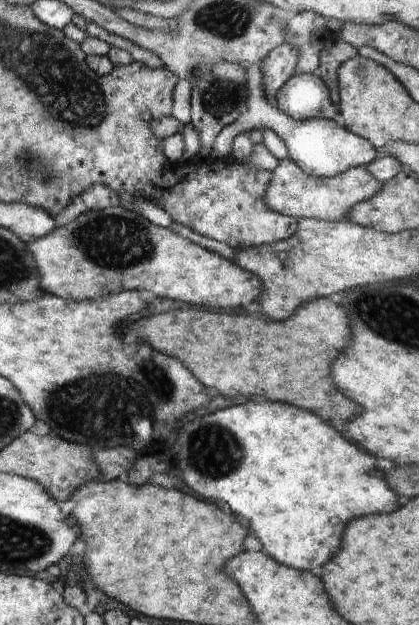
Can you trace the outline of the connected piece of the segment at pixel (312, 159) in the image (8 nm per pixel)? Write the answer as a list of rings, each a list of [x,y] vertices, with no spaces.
[[[260,63],[244,64],[247,78],[248,99],[244,113],[240,114],[236,121],[218,134],[212,144],[209,158],[223,160],[231,158],[232,142],[236,134],[244,134],[244,132],[253,129],[271,129],[282,138],[287,148],[289,159],[302,168],[308,175],[316,177],[334,177],[342,172],[346,172],[350,168],[366,167],[370,162],[378,158],[377,150],[364,138],[348,132],[344,127],[341,128],[336,122],[329,119],[308,119],[294,120],[288,114],[284,114],[280,108],[276,108],[275,102],[268,102],[266,92],[264,92],[264,80],[262,80],[262,72],[260,72]]]

